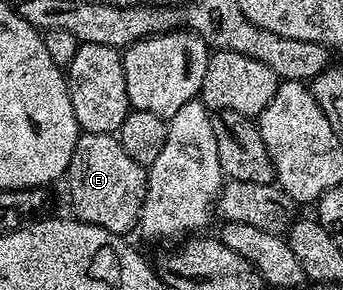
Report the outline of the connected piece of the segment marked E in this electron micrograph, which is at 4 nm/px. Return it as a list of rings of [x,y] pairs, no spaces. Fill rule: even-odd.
[[[80,132],[65,174],[66,181],[74,220],[120,235],[130,234],[130,229],[138,226],[147,190],[147,169],[129,159],[116,134]]]

